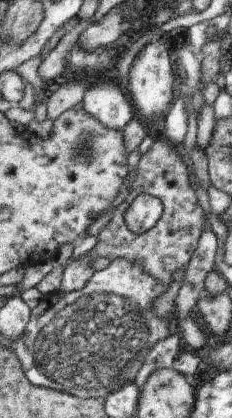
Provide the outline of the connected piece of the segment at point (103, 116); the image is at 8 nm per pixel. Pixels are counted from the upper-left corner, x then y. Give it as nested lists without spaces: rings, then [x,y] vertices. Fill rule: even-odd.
[[[100,79],[100,81],[92,81],[90,89],[86,91],[84,105],[90,115],[98,117],[98,121],[108,125],[110,129],[122,131],[124,125],[134,117],[134,105],[128,103],[126,95],[128,93],[120,91],[116,81],[112,83]]]

